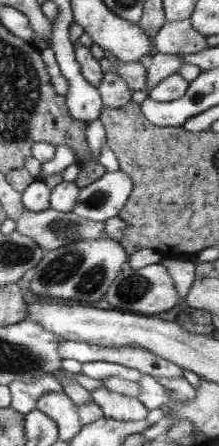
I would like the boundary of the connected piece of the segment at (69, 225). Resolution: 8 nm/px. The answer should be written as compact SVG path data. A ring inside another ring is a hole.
M25 208L16 221L16 231L29 236L46 251L56 250L77 240L94 240L104 232L105 221L96 222L52 208L32 212Z

